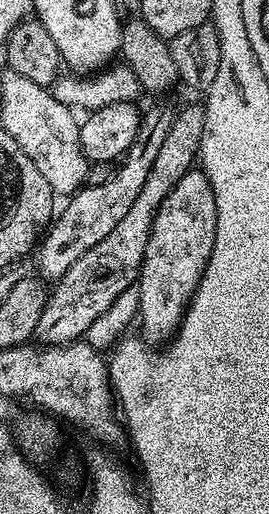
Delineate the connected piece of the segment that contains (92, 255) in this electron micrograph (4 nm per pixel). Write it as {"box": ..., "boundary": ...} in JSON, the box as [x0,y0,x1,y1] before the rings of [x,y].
{"box":[36,105,205,346],"boundary":[[[205,105],[186,106],[175,113],[172,128],[168,128],[168,136],[164,136],[164,144],[156,160],[152,163],[152,172],[148,172],[148,180],[144,180],[144,188],[140,188],[140,196],[132,203],[132,208],[120,219],[120,224],[95,244],[64,272],[64,276],[53,283],[52,291],[44,304],[44,312],[40,312],[40,322],[36,338],[44,346],[63,346],[69,342],[79,341],[89,330],[89,326],[102,312],[108,311],[113,302],[131,284],[137,283],[142,273],[144,248],[148,244],[148,236],[152,232],[154,214],[164,202],[164,196],[172,190],[176,180],[190,170],[195,169],[202,149],[204,136]]]}

